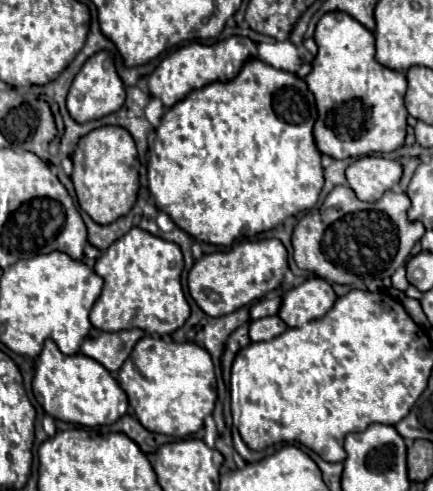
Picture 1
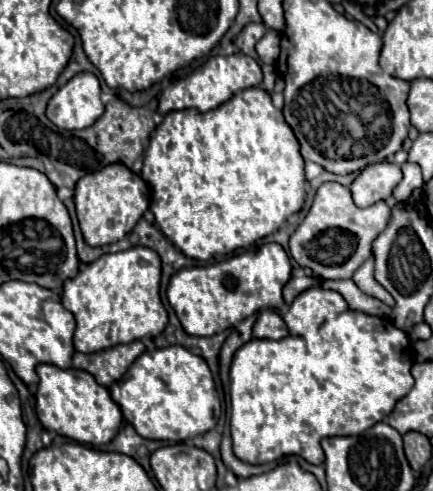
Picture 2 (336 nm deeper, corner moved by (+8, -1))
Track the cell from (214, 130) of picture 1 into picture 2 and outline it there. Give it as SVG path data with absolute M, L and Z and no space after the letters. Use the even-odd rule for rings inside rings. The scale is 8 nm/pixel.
M260 86L242 90L228 102L208 112L168 112L150 138L144 154L142 178L152 188L150 210L158 228L178 250L196 260L208 260L216 254L246 248L252 242L276 232L288 216L302 208L306 196L300 144L282 112L272 104L270 94Z

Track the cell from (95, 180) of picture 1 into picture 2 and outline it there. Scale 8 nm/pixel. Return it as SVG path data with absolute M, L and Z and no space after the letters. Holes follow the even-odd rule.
M114 162L112 166L104 166L98 172L80 178L76 182L74 202L84 240L90 246L102 246L124 238L124 234L134 228L134 224L140 220L150 204L150 188L122 162Z

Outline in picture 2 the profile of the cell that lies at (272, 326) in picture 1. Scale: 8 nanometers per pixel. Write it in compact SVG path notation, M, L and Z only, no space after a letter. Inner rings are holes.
M262 310L254 328L252 328L252 336L254 338L272 338L272 340L280 340L284 336L288 336L288 328L282 320L282 316L274 310Z

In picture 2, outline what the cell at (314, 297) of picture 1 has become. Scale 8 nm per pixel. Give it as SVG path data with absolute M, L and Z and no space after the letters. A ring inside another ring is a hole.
M308 288L296 296L292 306L284 314L284 322L290 334L302 336L310 330L318 330L330 314L340 314L344 310L348 310L348 302L338 292Z

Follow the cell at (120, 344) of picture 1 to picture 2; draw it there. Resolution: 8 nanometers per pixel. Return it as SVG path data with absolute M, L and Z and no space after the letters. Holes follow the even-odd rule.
M140 340L112 346L108 350L100 350L94 354L76 352L72 358L72 366L90 372L96 378L96 382L108 386L114 380L118 380L142 352L144 352L144 344Z

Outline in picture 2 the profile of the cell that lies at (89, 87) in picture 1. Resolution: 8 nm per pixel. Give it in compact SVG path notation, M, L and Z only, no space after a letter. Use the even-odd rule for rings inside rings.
M78 72L48 102L46 116L64 130L92 126L104 114L100 102L100 82L92 72Z

